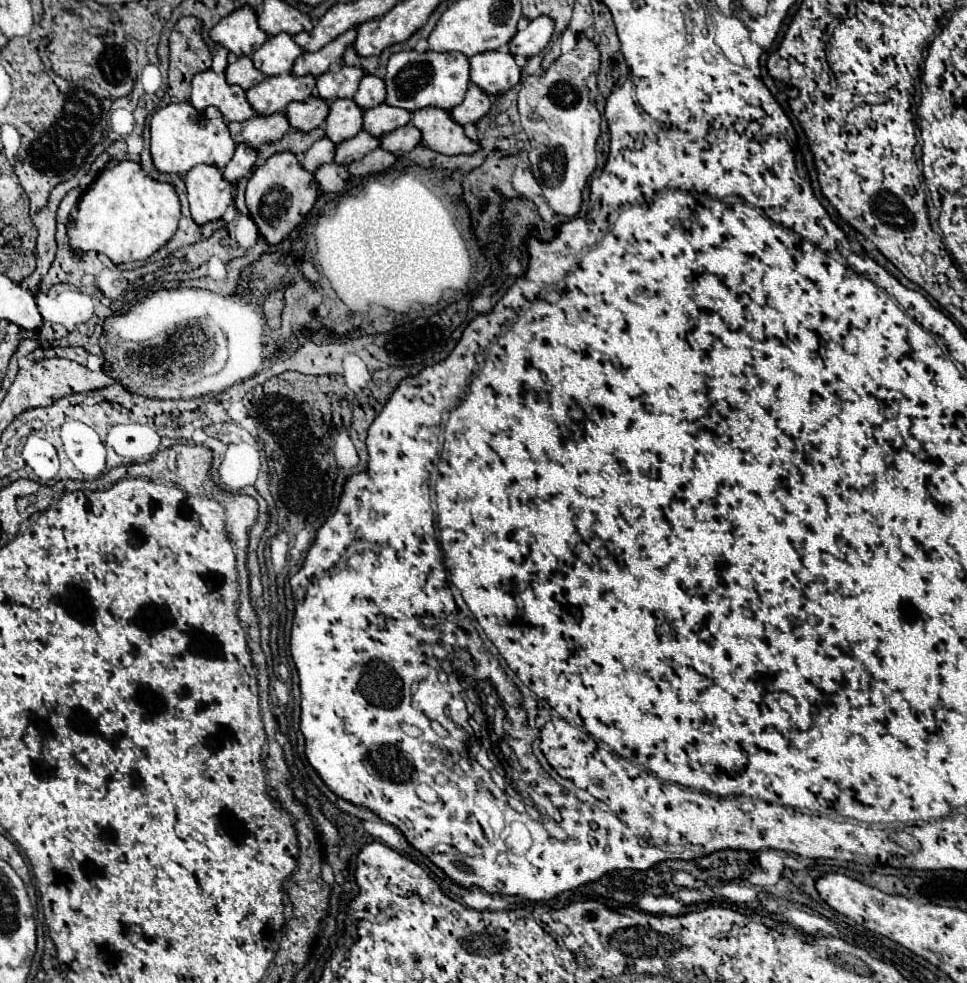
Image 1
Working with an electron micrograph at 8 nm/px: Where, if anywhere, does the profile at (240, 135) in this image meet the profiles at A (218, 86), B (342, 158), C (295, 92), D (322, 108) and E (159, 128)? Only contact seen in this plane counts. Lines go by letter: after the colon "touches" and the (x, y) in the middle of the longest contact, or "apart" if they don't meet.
A: touches (241, 121)
B: apart
C: touches (269, 115)
D: touches (287, 119)
E: touches (230, 135)

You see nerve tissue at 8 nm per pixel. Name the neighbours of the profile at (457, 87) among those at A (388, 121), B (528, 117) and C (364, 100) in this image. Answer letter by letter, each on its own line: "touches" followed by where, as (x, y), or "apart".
A: touches (398, 107)
B: apart
C: touches (385, 89)

